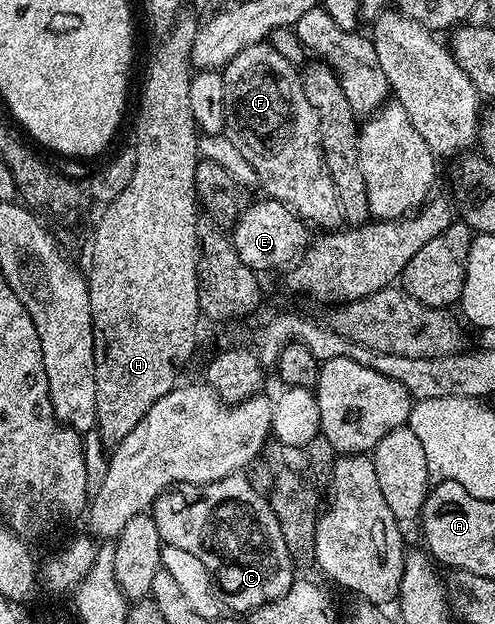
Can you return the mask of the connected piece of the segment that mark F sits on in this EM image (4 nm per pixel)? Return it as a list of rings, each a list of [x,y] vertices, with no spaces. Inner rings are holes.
[[[264,41],[241,49],[241,53],[237,53],[233,57],[233,61],[229,61],[226,67],[222,68],[221,74],[225,81],[225,134],[229,141],[233,141],[233,145],[237,145],[241,157],[245,157],[245,161],[249,161],[249,165],[253,165],[253,169],[259,178],[258,186],[263,187],[262,194],[268,199],[281,201],[290,211],[294,211],[300,219],[308,224],[314,225],[316,223],[317,226],[323,227],[319,229],[338,228],[343,223],[341,201],[337,201],[337,189],[333,189],[333,177],[329,177],[329,169],[325,165],[325,157],[321,149],[321,133],[317,129],[317,113],[313,113],[313,105],[309,105],[309,97],[305,97],[305,85],[303,84],[300,68],[285,60],[280,53],[277,53],[276,49],[273,49],[267,41]]]

